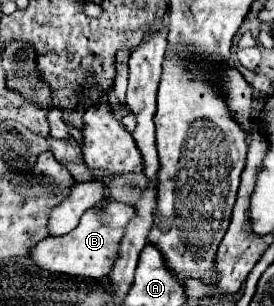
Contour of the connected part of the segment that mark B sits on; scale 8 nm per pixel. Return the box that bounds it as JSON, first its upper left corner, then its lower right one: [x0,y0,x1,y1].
[32,199,136,279]

